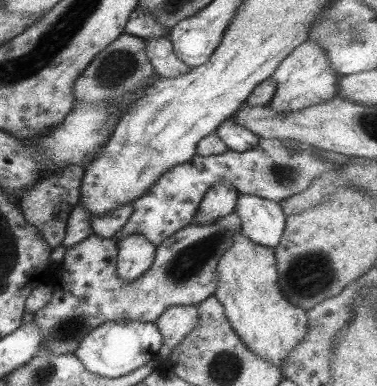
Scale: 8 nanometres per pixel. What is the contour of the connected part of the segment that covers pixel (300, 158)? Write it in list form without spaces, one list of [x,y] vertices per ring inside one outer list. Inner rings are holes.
[[[257,137],[256,146],[241,153],[226,150],[222,154],[206,157],[195,154],[188,164],[185,162],[166,170],[146,194],[132,202],[131,215],[112,242],[129,234],[141,234],[151,245],[158,246],[171,234],[192,222],[204,193],[219,180],[228,181],[240,195],[254,195],[279,203],[293,194],[304,192],[311,180],[319,174],[335,170],[338,164],[327,161],[320,156],[320,152],[322,149],[292,139]]]

